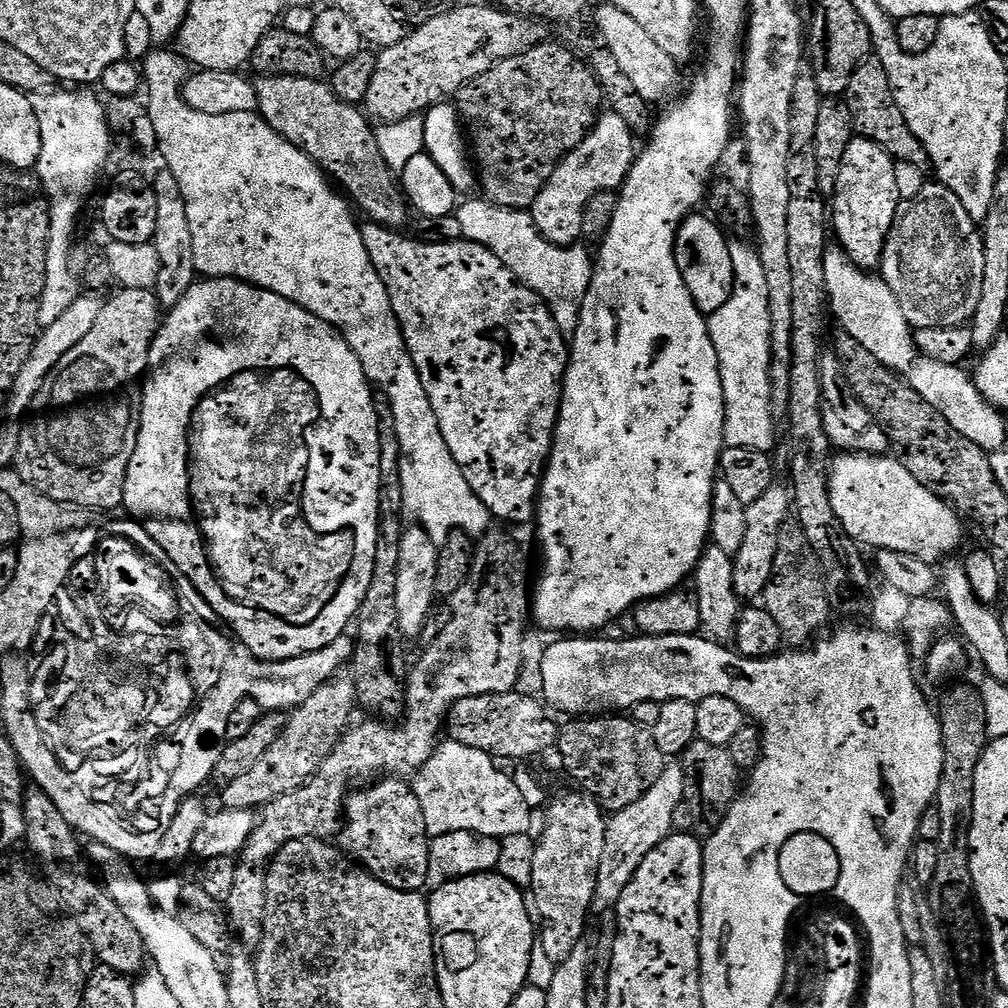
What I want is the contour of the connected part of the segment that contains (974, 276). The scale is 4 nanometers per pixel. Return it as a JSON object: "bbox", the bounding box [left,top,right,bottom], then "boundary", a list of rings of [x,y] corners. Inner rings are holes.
{"bbox":[878,182,986,329],"boundary":[[[939,182],[925,183],[918,194],[909,200],[901,200],[888,237],[884,240],[884,249],[880,254],[878,275],[890,286],[906,322],[913,329],[918,328],[958,328],[967,325],[978,310],[982,298],[982,278],[986,270],[984,238],[978,221],[966,214],[966,206],[958,202],[947,186]]]}

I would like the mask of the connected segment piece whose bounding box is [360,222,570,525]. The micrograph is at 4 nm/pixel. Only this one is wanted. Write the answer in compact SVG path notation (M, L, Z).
M365 223L360 229L362 242L366 244L366 254L370 254L370 262L374 262L374 270L382 278L386 290L390 294L390 302L394 314L404 330L404 341L408 353L422 378L426 390L426 398L430 398L430 406L434 406L434 414L438 418L438 426L442 430L442 438L446 438L446 446L450 446L450 454L454 454L454 462L458 462L464 477L470 482L474 494L486 506L489 517L505 520L508 524L533 523L538 507L540 481L544 479L544 469L548 466L548 458L552 455L552 439L556 437L556 423L560 417L560 399L564 393L564 375L568 369L570 348L566 338L558 330L544 299L532 292L525 284L516 279L516 275L501 262L490 250L463 238L451 240L445 244L428 244L425 240L409 238L407 240L400 230L381 228L379 224Z

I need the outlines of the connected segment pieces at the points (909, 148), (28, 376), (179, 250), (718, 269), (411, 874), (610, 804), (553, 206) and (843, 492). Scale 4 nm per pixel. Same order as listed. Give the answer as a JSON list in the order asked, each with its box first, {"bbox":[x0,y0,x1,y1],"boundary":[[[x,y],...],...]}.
[{"bbox":[842,58,929,169],"boundary":[[[875,58],[863,60],[854,70],[854,74],[850,74],[850,82],[842,99],[850,110],[852,126],[857,137],[874,142],[897,162],[910,162],[910,166],[923,169],[929,167],[928,155],[922,142],[918,142],[910,126],[906,126],[902,110],[898,110],[898,102],[894,102],[894,94],[890,90],[890,78],[886,78],[886,70],[880,60]]]},{"bbox":[6,294,101,420],"boundary":[[[80,294],[77,295],[73,304],[68,307],[64,313],[55,317],[51,322],[52,325],[45,327],[43,331],[37,335],[30,358],[22,366],[22,370],[18,370],[18,378],[14,378],[14,386],[8,397],[6,411],[12,420],[16,420],[19,416],[27,417],[29,415],[28,407],[36,400],[36,395],[41,395],[42,389],[45,387],[46,381],[51,373],[62,362],[62,358],[66,354],[70,354],[70,350],[74,350],[74,346],[78,346],[78,342],[82,342],[82,338],[86,338],[86,334],[90,334],[90,330],[94,330],[94,322],[98,322],[98,314],[100,313],[101,297],[96,294]]]},{"bbox":[152,170,198,310],"boundary":[[[162,170],[152,185],[157,199],[157,225],[153,244],[158,250],[159,272],[154,291],[161,309],[171,310],[185,296],[190,286],[197,281],[198,273],[194,262],[194,244],[191,237],[190,222],[186,215],[185,199],[172,172]]]},{"bbox":[676,214,732,314],"boundary":[[[693,214],[680,225],[676,235],[676,261],[678,270],[690,290],[690,298],[705,314],[717,312],[732,293],[732,263],[728,254],[729,243],[724,240],[721,225],[715,219],[707,220],[701,214]]]},{"bbox":[342,778,430,892],"boundary":[[[380,778],[369,783],[361,792],[353,791],[349,795],[342,813],[343,847],[350,853],[351,859],[368,869],[394,890],[418,892],[429,883],[428,879],[428,850],[430,837],[426,830],[426,818],[422,818],[422,804],[416,797],[416,789],[404,778]]]},{"bbox":[558,714,666,813],"boundary":[[[605,714],[591,718],[572,718],[558,728],[558,753],[564,768],[577,780],[605,813],[634,806],[658,778],[662,778],[666,757],[658,750],[651,731],[624,714]]]},{"bbox":[530,110,638,244],"boundary":[[[608,110],[597,115],[596,123],[588,137],[575,150],[561,160],[559,166],[550,174],[542,194],[532,203],[530,209],[536,229],[552,244],[575,244],[582,237],[582,214],[586,202],[599,192],[616,192],[623,185],[638,155],[638,144],[634,133]]]},{"bbox":[828,452,964,565],"boundary":[[[845,452],[831,461],[828,474],[830,506],[844,527],[844,533],[861,546],[869,544],[872,550],[894,550],[902,554],[914,554],[930,565],[951,557],[964,536],[961,513],[946,500],[941,500],[928,489],[927,484],[918,482],[902,461],[891,455],[874,456],[867,452]]]}]

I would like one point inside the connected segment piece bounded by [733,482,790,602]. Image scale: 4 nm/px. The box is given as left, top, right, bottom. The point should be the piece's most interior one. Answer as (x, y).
(753, 563)

